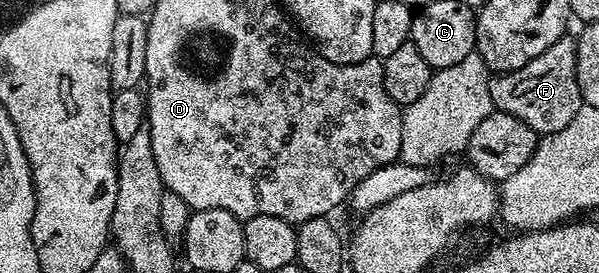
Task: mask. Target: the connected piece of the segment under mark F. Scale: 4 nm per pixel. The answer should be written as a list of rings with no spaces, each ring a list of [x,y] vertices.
[[[565,37],[558,40],[546,53],[534,57],[522,69],[505,71],[491,80],[490,97],[497,111],[505,111],[518,121],[526,121],[537,136],[558,133],[558,129],[566,129],[574,118],[574,113],[582,106],[580,86],[576,76],[576,39]]]

